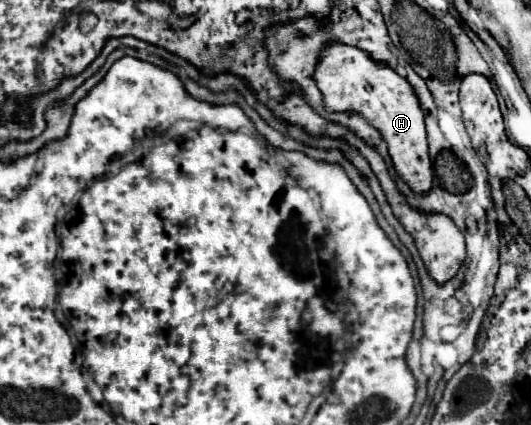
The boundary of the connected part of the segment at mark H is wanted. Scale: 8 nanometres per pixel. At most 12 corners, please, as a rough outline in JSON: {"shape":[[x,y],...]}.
{"shape":[[329,42],[313,80],[327,112],[381,132],[395,172],[433,170],[415,88],[365,50]]}

